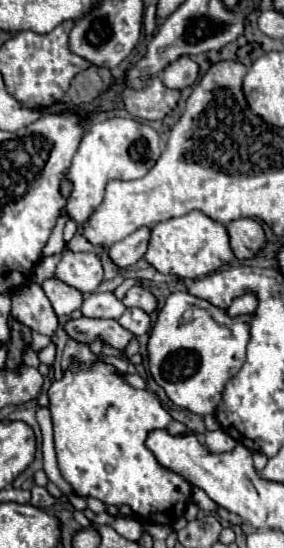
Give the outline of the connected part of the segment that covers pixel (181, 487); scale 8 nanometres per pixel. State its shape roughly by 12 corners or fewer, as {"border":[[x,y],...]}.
{"border":[[107,363],[51,383],[75,495],[173,525],[191,485],[145,447],[185,433]]}

